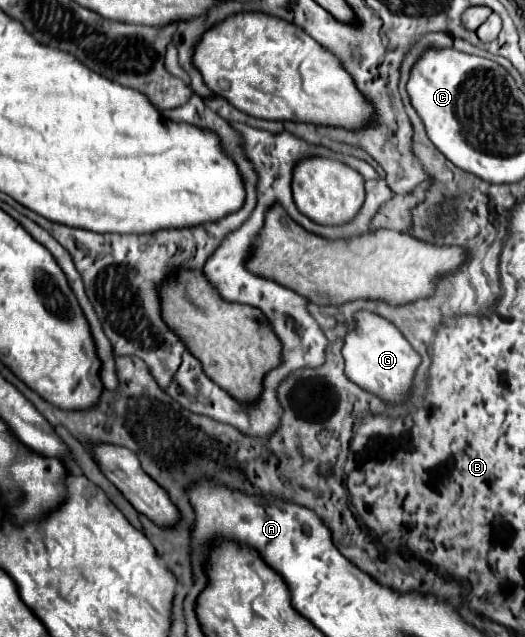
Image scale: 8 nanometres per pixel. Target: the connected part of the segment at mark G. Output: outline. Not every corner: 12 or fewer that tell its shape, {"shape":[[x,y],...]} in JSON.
{"shape":[[357,311],[345,375],[405,401],[421,361],[391,321]]}

